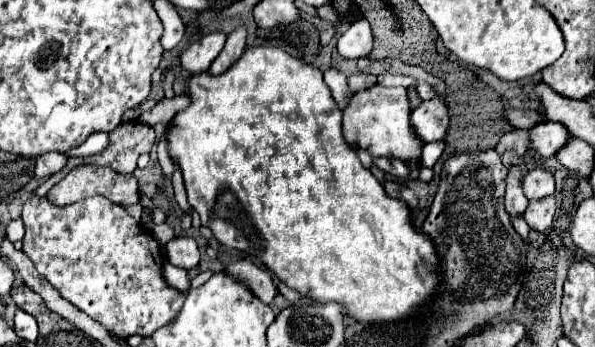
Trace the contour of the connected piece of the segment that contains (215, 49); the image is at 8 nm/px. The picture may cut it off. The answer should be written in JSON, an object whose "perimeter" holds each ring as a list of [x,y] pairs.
{"perimeter":[[[211,33],[211,35],[201,37],[199,41],[191,43],[191,47],[181,53],[183,69],[187,69],[193,75],[205,73],[209,69],[209,65],[221,53],[221,49],[225,45],[225,39],[227,39],[225,33]]]}

